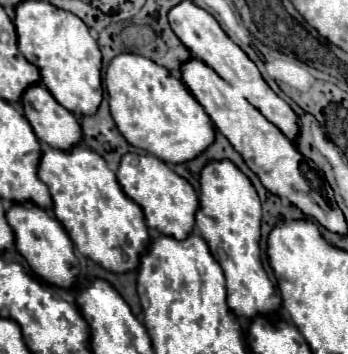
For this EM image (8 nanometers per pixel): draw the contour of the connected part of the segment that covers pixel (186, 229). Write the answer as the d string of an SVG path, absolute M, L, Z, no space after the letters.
M126 154L114 174L118 176L118 182L124 188L126 196L142 206L150 228L158 230L164 236L174 236L176 240L184 240L192 234L194 214L198 210L198 196L190 182L170 170L166 162L152 154Z

